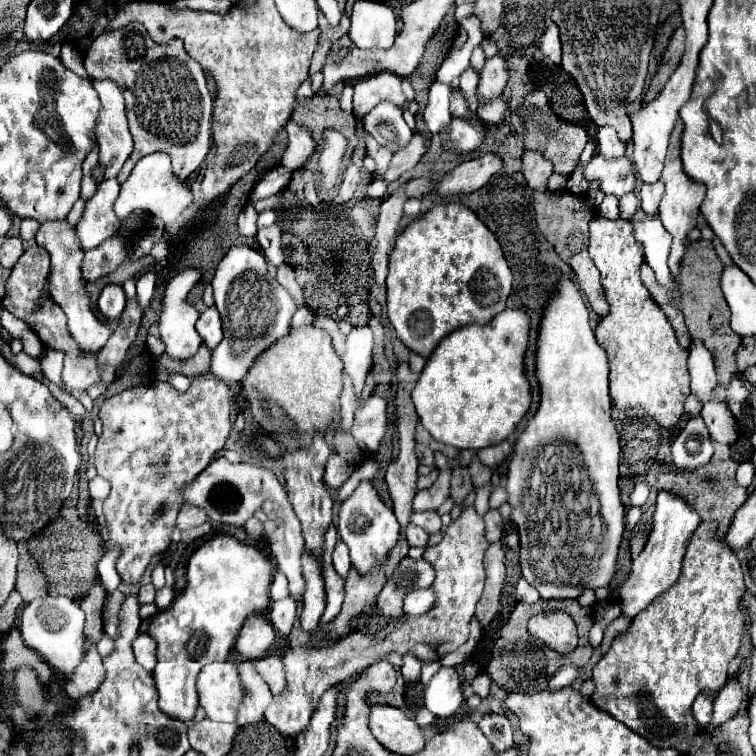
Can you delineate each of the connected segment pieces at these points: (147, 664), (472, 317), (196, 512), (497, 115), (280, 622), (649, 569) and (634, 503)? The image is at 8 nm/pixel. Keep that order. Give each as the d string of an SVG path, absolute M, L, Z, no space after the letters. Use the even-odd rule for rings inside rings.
M141 633L135 641L133 641L133 653L135 653L135 661L145 669L145 671L153 671L155 663L157 663L157 655L155 655L155 639L151 639L147 633Z
M437 203L423 217L405 227L389 255L387 275L387 315L397 331L397 339L411 351L429 357L437 343L463 325L485 325L505 309L511 293L511 269L503 257L497 237L463 203Z
M183 503L179 513L177 513L177 527L181 531L187 531L187 529L193 529L197 525L201 525L203 521L207 521L207 515L203 509L199 507L193 507L193 505L187 505Z
M497 97L495 101L491 103L483 103L483 107L479 107L479 117L483 117L483 121L487 123L499 123L503 119L503 113L505 113L505 107L507 107L507 101L505 97Z
M285 597L281 601L273 601L271 611L269 611L269 619L279 633L287 635L291 631L295 617L297 617L297 605L291 597Z
M661 491L657 495L657 505L653 513L653 529L645 541L643 551L633 559L627 581L619 589L623 617L633 619L641 611L645 611L653 603L653 599L659 599L667 589L673 587L673 583L677 583L687 539L691 537L691 533L697 529L699 523L701 523L699 515L673 493Z
M637 483L635 489L633 489L631 495L629 495L629 503L631 503L631 507L643 507L645 501L647 501L647 495L649 495L649 485L645 485L645 483Z

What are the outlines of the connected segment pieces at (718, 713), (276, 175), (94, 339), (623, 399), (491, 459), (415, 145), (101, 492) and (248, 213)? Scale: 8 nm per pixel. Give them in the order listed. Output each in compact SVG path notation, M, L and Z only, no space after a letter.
M731 679L713 699L713 719L711 725L723 725L727 719L735 717L743 701L743 689L741 685Z
M283 165L275 167L273 171L269 171L269 173L255 185L255 189L251 191L251 197L249 197L249 205L253 205L253 203L259 201L259 199L269 199L271 195L279 193L279 189L285 187L285 185L289 183L289 179L291 179L291 171L289 171L287 167L283 167Z
M43 221L35 241L43 245L49 251L51 257L51 299L65 311L71 337L79 345L81 355L93 355L97 353L109 339L111 329L103 323L99 323L89 307L89 295L85 291L85 283L81 279L81 259L83 251L79 249L79 243L75 239L75 231L65 221Z
M595 217L589 227L589 255L595 267L601 271L601 283L605 287L605 297L609 303L609 343L607 343L607 359L609 359L609 395L613 399L613 407L627 409L643 409L657 425L673 427L683 415L683 401L689 393L689 373L687 359L689 351L677 343L675 331L667 321L663 309L655 303L647 287L639 277L639 267L643 263L643 243L635 239L635 229L631 219L605 219Z
M503 441L499 445L491 445L491 447L485 447L483 451L479 451L479 461L487 467L493 467L493 465L499 465L501 461L505 461L511 453L511 445L509 441Z
M417 133L407 147L399 149L399 151L393 155L391 165L389 165L387 171L383 173L383 179L385 179L387 183L397 181L405 171L413 169L413 167L419 163L419 159L423 157L423 153L425 153L425 137L423 137L421 133Z
M95 477L89 481L89 493L93 499L105 499L109 495L109 491L111 491L111 485L103 477Z
M247 205L239 213L239 219L237 219L237 231L239 231L239 235L241 237L255 237L255 233L257 233L255 221L257 221L257 211Z

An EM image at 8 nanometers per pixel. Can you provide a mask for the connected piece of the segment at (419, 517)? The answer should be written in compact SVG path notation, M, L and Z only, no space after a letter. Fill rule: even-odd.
M425 511L425 513L411 513L411 523L423 527L428 534L439 533L441 531L441 519L435 511Z

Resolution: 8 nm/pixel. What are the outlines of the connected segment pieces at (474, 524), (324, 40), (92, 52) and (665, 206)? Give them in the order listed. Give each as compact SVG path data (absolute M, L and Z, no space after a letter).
M473 507L463 509L461 517L445 527L441 543L437 543L435 547L425 547L423 559L429 561L437 573L437 579L431 585L435 593L435 605L427 611L427 615L401 615L399 619L389 621L377 631L349 633L345 639L331 647L291 647L283 655L287 687L283 693L271 699L265 711L265 719L273 727L277 727L279 733L293 737L307 727L309 717L315 711L321 695L331 685L349 681L371 663L377 663L377 659L385 659L391 651L399 655L409 651L421 661L437 661L449 651L463 645L469 637L469 621L475 613L475 605L485 587L483 553L487 547L489 543L485 541L483 517L479 517Z
M343 15L343 19L341 19L341 23L339 23L339 25L335 25L335 27L333 27L333 25L329 25L327 21L323 21L319 29L321 29L321 39L319 39L319 45L317 45L315 55L313 55L313 61L311 61L311 73L317 73L317 71L321 71L321 69L323 69L325 57L327 57L327 53L331 51L333 43L335 43L339 37L343 37L343 35L345 35L345 31L347 31L345 15Z
M129 23L115 31L103 31L83 57L89 79L111 79L123 89L127 105L129 131L135 141L135 149L117 179L123 183L131 173L131 167L149 153L165 151L173 161L173 173L177 179L187 181L205 161L211 147L211 115L213 97L207 89L205 73L189 59L183 41L171 39L169 43L153 43L141 23Z
M677 119L675 123L675 131L671 133L671 141L669 141L669 149L667 149L667 157L665 157L665 167L661 173L661 179L665 183L665 193L661 199L661 207L659 207L659 215L661 221L665 225L665 229L671 233L673 237L673 245L671 245L671 253L669 253L669 267L671 273L677 273L679 269L679 261L685 253L685 245L687 245L687 231L691 231L697 225L697 215L699 215L699 205L705 197L705 187L703 183L693 181L681 165L681 133L683 133L683 121Z

